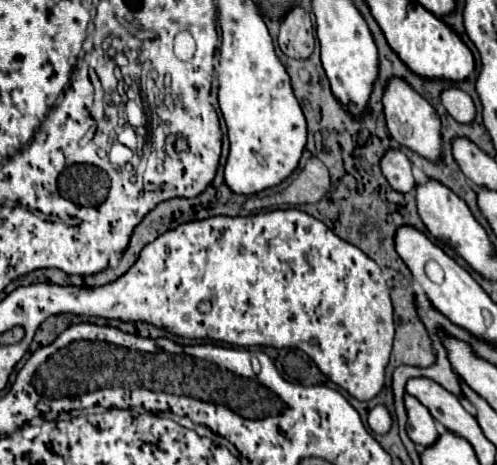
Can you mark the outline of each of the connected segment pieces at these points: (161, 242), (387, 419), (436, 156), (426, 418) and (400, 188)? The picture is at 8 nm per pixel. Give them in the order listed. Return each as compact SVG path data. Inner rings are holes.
M296 208L276 209L272 211L259 212L247 216L214 216L206 218L206 220L196 220L180 224L174 230L164 232L162 236L158 236L154 242L150 242L142 252L138 262L124 274L120 276L116 282L100 286L100 288L86 288L86 286L56 286L56 284L30 284L30 286L20 286L20 292L32 292L32 296L28 296L28 304L24 304L24 300L20 300L20 326L26 330L24 338L18 344L8 346L8 372L14 370L16 362L26 354L34 332L38 330L38 326L48 318L48 316L56 316L56 314L76 314L76 316L96 316L96 318L106 318L106 320L122 320L122 322L148 322L154 324L158 328L168 330L170 334L176 334L180 338L210 338L210 340L218 340L218 342L228 342L234 346L274 346L274 348L300 348L304 350L320 368L322 374L326 374L332 382L336 382L338 386L342 386L344 390L348 390L356 400L372 400L384 386L384 370L390 358L390 350L392 350L392 340L394 340L394 320L392 320L392 300L390 300L390 292L386 286L386 280L382 276L380 266L368 258L360 248L344 242L342 238L338 238L328 226L324 226L320 220L308 216L306 212L302 212ZM202 300L208 300L212 304L210 312L200 312L198 304Z
M374 408L368 414L368 426L376 432L376 434L386 434L392 426L392 416L386 408Z
M392 78L386 92L384 92L382 104L384 104L388 130L390 130L392 138L398 144L418 152L422 158L426 158L430 162L440 162L442 160L442 134L440 134L442 124L440 124L440 116L416 90L412 90L404 80Z
M406 394L404 396L404 404L408 410L408 436L414 444L422 446L422 448L430 448L436 440L438 440L438 430L436 430L436 422L432 418L432 414L428 412L428 408L424 404L420 404L414 396Z
M388 150L380 166L388 184L396 192L412 192L416 188L416 180L412 176L412 164L400 150Z

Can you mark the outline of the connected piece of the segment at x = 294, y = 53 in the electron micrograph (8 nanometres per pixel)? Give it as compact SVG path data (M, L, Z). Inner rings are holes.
M294 8L284 22L280 24L280 36L278 36L280 50L296 60L304 60L314 50L314 28L310 22L310 16L302 8Z

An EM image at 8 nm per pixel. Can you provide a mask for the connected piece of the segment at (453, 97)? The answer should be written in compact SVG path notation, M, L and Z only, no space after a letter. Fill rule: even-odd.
M448 88L442 92L442 104L448 114L460 124L472 124L476 118L476 106L472 98L460 88Z

